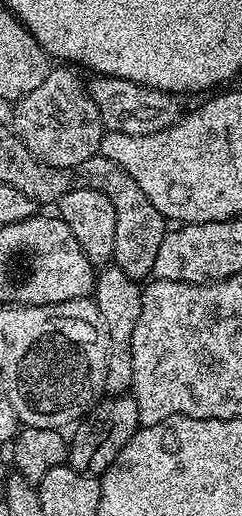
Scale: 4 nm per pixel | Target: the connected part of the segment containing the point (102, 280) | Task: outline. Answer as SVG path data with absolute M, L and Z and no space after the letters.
M106 266L97 273L92 299L98 305L98 313L110 339L110 353L106 355L104 389L111 397L121 396L129 393L134 387L132 334L136 322L140 318L142 288L139 281L128 278L128 274L124 274L124 270L120 270L116 266Z

